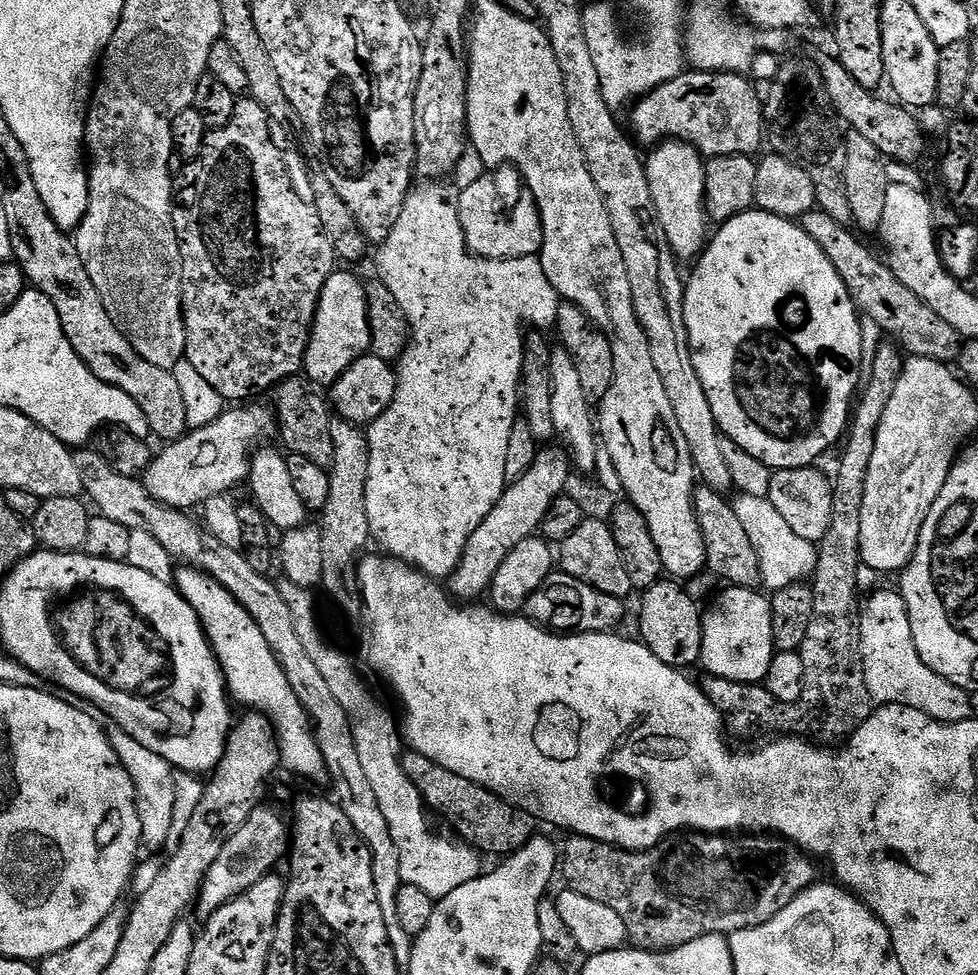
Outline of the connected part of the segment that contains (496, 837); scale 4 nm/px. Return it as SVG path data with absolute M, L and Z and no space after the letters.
M411 750L405 752L402 756L404 772L424 799L425 805L433 813L436 811L457 832L455 835L477 852L485 857L507 858L522 850L522 846L526 846L526 842L537 835L538 821L526 810L506 802L481 784L470 782L470 778L458 778L458 774L450 774L450 770L430 762L430 758L422 754Z

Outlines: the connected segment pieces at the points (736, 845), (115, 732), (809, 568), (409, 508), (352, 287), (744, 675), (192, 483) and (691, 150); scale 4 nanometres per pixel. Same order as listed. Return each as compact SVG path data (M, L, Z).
M685 830L673 834L661 844L645 852L629 852L613 848L594 838L575 834L562 844L562 876L571 891L594 898L602 906L610 906L628 931L628 939L646 952L669 952L671 948L686 946L694 938L731 934L754 926L762 926L774 918L798 894L817 883L817 861L795 844L772 834L705 834Z
M109 723L106 731L110 746L114 746L122 766L126 766L126 770L136 787L136 805L138 806L138 818L142 822L140 839L143 847L145 849L160 848L171 836L172 839L174 836L172 823L176 820L177 773L174 771L172 764L166 762L166 758L146 750L146 746L142 746L142 742L134 742L130 738L130 734L126 734L126 730L122 730L116 724Z
M743 494L735 498L737 500L731 501L734 514L738 514L738 519L742 521L742 527L746 529L746 535L749 536L750 543L754 545L754 550L760 559L761 585L769 593L775 594L786 590L786 586L805 583L816 570L816 563L820 557L817 545L798 538L768 498L754 498Z
M428 182L420 187L408 193L406 202L402 206L402 214L398 214L398 222L394 225L394 230L390 230L390 238L386 238L386 242L379 245L377 252L380 253L376 256L376 268L380 271L377 272L378 279L384 283L386 290L390 290L390 294L394 294L398 306L402 306L402 314L406 314L410 339L408 349L395 365L394 402L390 402L387 410L366 428L370 454L370 474L366 474L366 518L370 518L371 539L375 543L377 540L384 547L381 549L387 555L405 560L407 564L430 577L448 578L460 565L468 539L474 534L474 530L478 530L486 514L494 510L506 487L506 446L510 446L510 430L514 430L518 409L522 404L520 375L526 335L524 320L530 319L531 316L554 318L558 314L562 301L554 290L554 286L550 286L550 278L546 278L543 271L534 271L532 280L528 280L528 275L532 272L531 263L522 260L487 260L469 252L468 243L464 240L460 215L456 209L460 204L456 188L444 182Z
M332 272L330 278L326 278L326 286L322 286L322 294L318 298L318 310L314 314L310 342L306 346L303 375L317 389L331 389L336 380L342 378L354 362L358 362L358 358L369 355L371 346L365 281L360 281L352 272Z
M728 586L723 590L725 592L720 597L717 595L711 601L712 609L703 613L700 664L708 676L743 684L767 681L770 662L776 652L771 599L763 591L754 588Z
M256 402L229 407L210 426L193 428L180 439L171 441L165 452L157 451L151 466L144 471L143 486L167 508L194 510L208 499L231 493L231 488L247 481L248 466L254 455L252 440L266 435L271 428L273 431L273 413L259 408Z
M665 140L651 149L646 156L644 169L650 182L650 194L654 194L654 206L658 210L658 222L666 230L666 238L677 261L695 261L704 251L710 239L710 221L704 195L706 194L705 157L693 144L681 140Z

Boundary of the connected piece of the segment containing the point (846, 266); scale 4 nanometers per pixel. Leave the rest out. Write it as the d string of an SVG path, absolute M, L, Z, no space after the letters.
M819 210L806 213L800 217L798 223L806 234L810 234L810 238L814 238L814 242L818 242L818 246L822 246L826 258L834 262L834 270L838 270L857 309L867 319L869 316L888 335L885 337L895 341L908 356L930 358L947 365L951 365L959 357L962 347L959 333L941 315L936 314L927 302L914 294L914 290L902 286L891 267L883 259L880 261L859 240L861 237L851 227L834 222L830 214Z

